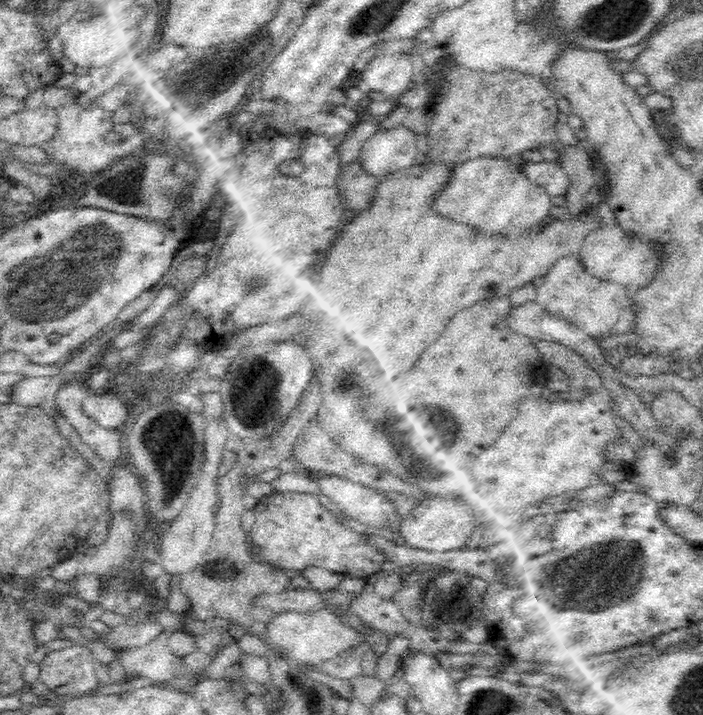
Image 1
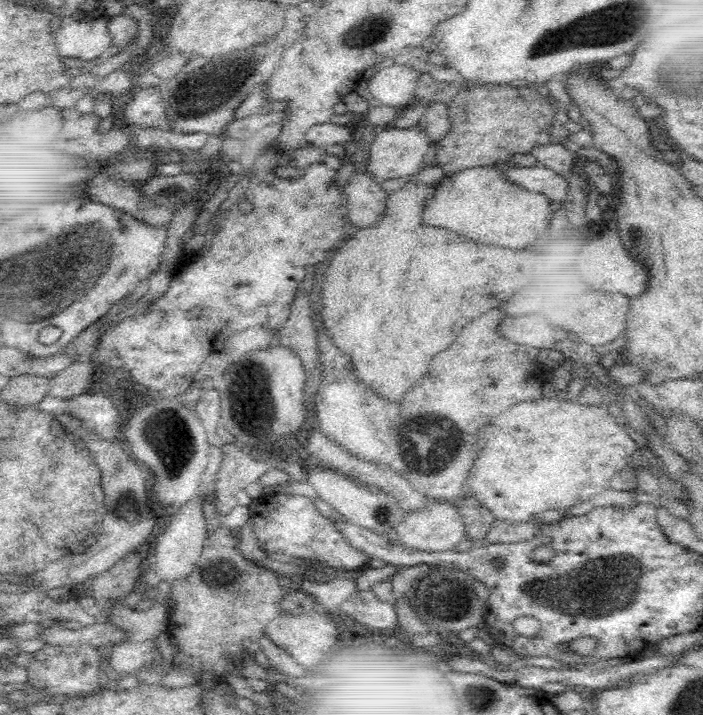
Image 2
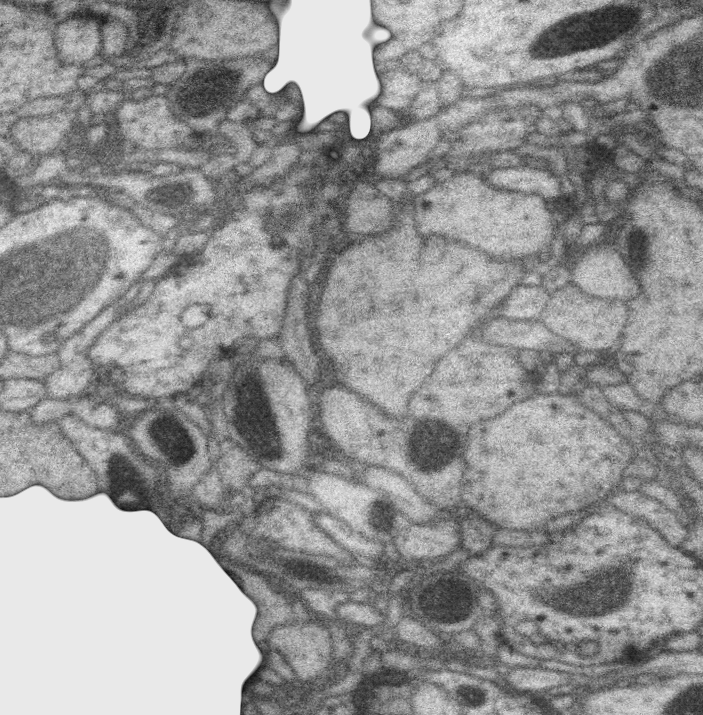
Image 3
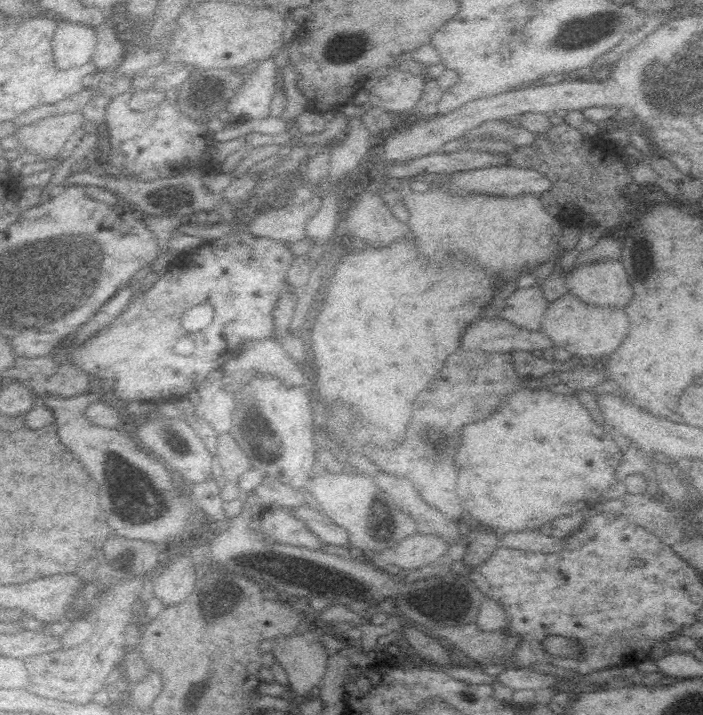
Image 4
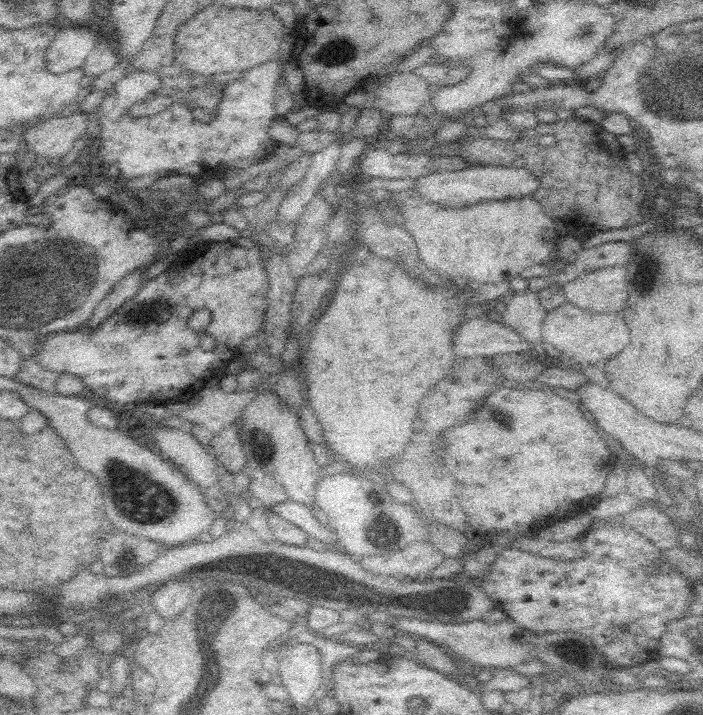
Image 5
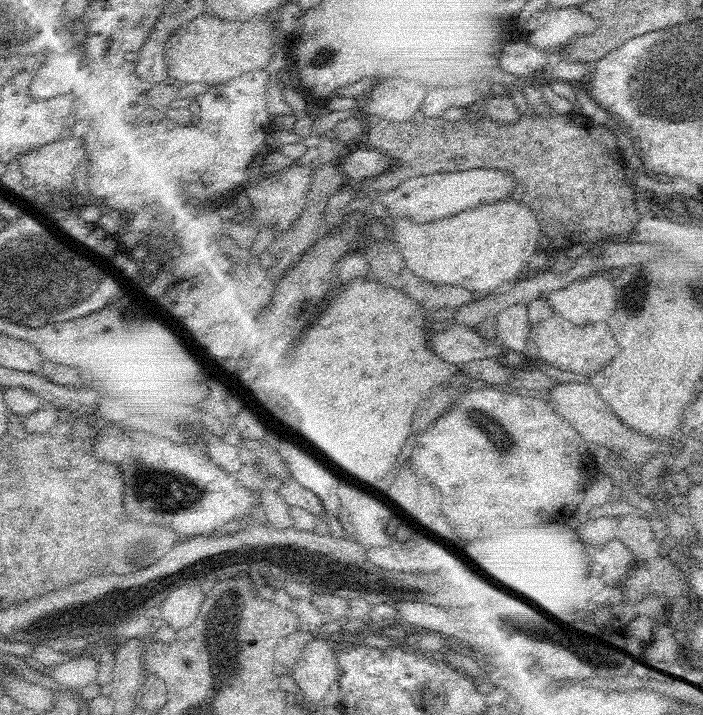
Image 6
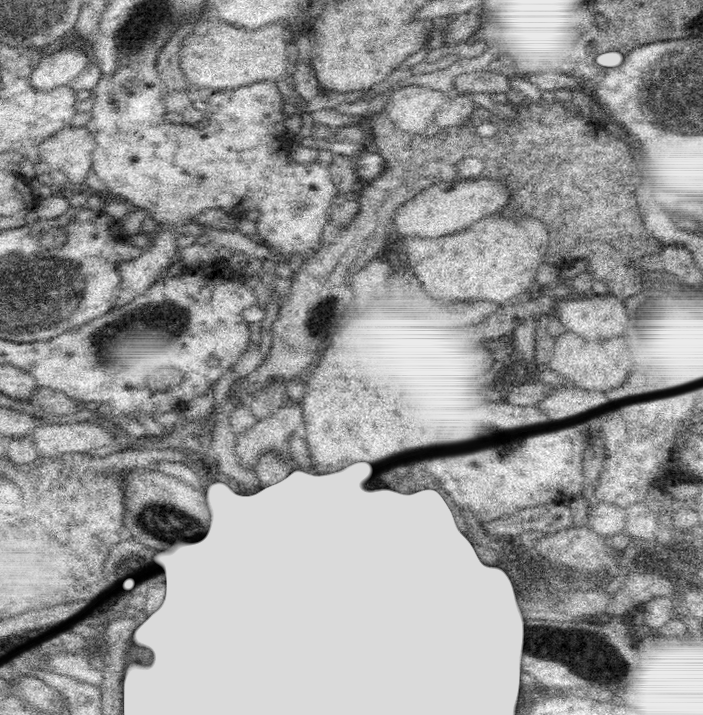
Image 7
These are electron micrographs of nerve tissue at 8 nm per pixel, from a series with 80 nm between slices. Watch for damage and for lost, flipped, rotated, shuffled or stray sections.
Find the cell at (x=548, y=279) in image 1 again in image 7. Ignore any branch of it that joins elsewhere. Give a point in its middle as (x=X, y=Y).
(x=604, y=367)

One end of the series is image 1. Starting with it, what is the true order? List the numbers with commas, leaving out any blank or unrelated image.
1, 2, 3, 4, 5, 6, 7

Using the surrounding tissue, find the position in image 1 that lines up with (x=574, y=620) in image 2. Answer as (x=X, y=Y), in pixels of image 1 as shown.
(x=568, y=616)

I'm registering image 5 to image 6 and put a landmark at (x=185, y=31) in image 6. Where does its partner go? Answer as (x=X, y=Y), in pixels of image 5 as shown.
(x=196, y=27)

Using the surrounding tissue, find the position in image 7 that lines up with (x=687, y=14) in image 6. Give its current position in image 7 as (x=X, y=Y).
(x=696, y=24)

